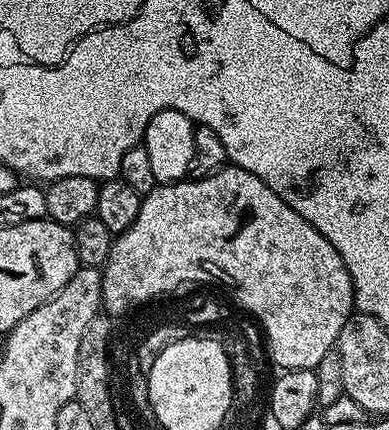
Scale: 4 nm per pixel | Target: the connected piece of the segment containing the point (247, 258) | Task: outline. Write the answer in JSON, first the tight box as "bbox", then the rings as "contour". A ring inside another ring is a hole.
{"bbox":[101,165,356,371],"contour":[[[224,165],[207,173],[204,179],[193,178],[186,177],[179,182],[156,185],[151,192],[142,196],[143,204],[137,213],[137,221],[133,221],[133,225],[129,225],[129,229],[114,236],[111,252],[106,263],[101,267],[103,307],[108,306],[114,311],[119,311],[122,308],[127,308],[128,304],[135,304],[138,300],[170,288],[182,280],[203,279],[208,281],[208,279],[212,279],[220,288],[228,287],[231,290],[232,297],[244,307],[243,311],[246,314],[263,319],[265,351],[272,364],[275,362],[283,371],[312,370],[319,364],[321,357],[325,357],[325,353],[329,353],[336,346],[342,326],[356,310],[353,281],[349,277],[349,269],[345,269],[345,261],[341,261],[337,249],[333,249],[333,245],[329,245],[329,241],[325,241],[325,237],[321,237],[321,233],[317,233],[317,229],[313,229],[313,225],[309,225],[309,221],[305,221],[305,217],[301,217],[289,205],[285,205],[285,201],[281,201],[281,197],[277,197],[277,193],[273,193],[273,189],[269,189],[269,185],[265,185],[265,181],[253,177],[253,173],[234,165]]]}

